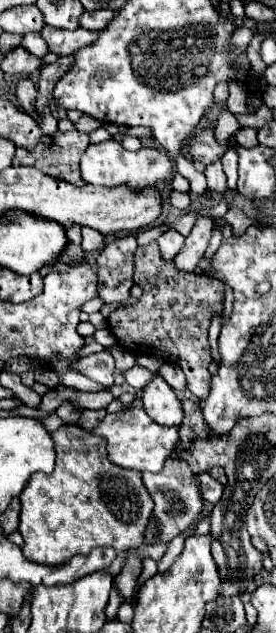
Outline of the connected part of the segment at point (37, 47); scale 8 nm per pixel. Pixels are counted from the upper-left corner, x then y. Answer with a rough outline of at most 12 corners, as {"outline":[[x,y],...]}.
{"outline":[[23,33],[21,47],[43,57],[47,43],[39,33]]}

